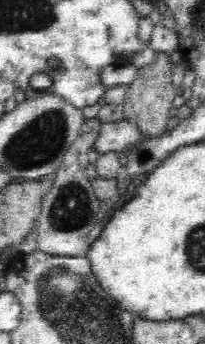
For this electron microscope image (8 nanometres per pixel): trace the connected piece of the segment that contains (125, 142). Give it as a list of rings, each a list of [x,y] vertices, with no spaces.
[[[126,119],[103,123],[93,148],[99,154],[120,151],[134,143],[134,141],[140,142],[141,136],[138,126]]]

